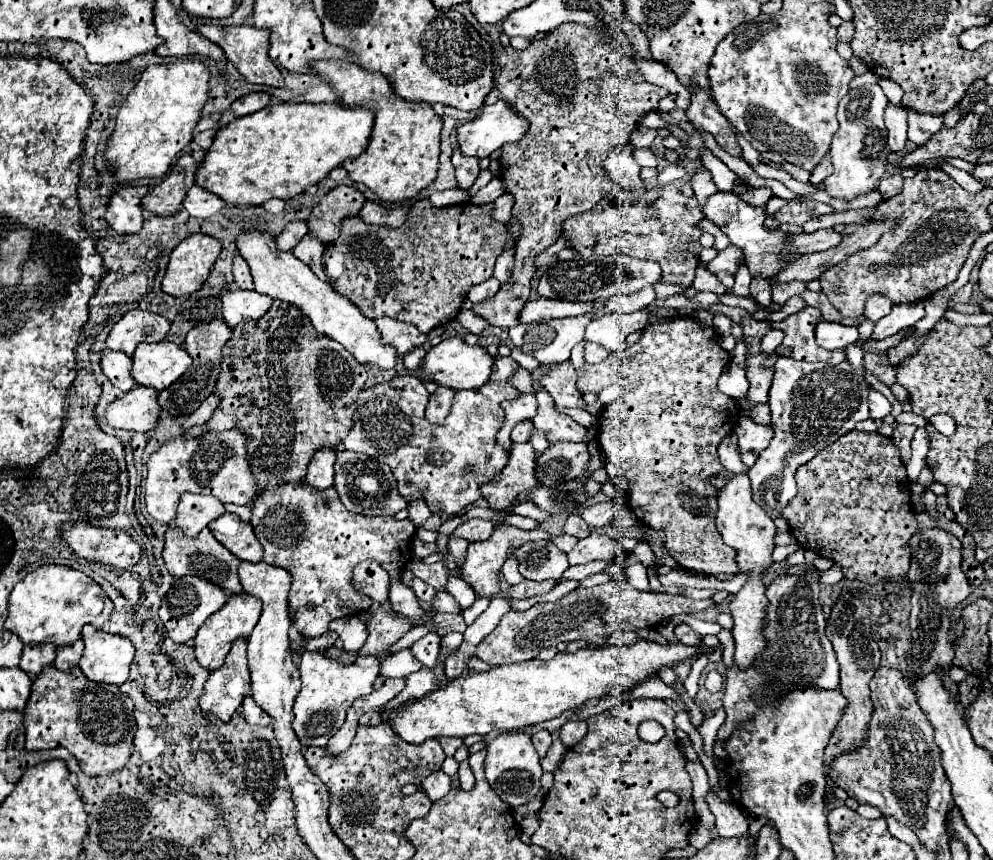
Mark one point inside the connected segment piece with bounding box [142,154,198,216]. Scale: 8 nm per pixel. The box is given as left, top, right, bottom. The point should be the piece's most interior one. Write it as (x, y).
(165, 199)

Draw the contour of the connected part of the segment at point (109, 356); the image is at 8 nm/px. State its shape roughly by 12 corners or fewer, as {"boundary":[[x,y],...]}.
{"boundary":[[104,350],[102,372],[122,392],[136,386],[132,360],[124,352]]}

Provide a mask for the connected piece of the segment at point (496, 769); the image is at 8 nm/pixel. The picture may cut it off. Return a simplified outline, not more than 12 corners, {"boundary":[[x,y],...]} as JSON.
{"boundary":[[526,732],[498,734],[484,772],[510,806],[540,790],[540,756]]}

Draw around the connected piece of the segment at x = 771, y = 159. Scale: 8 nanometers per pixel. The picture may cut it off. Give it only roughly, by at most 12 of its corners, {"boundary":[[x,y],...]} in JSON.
{"boundary":[[777,152],[760,153],[766,164],[778,164],[794,179],[808,183],[811,173],[787,162]]}

